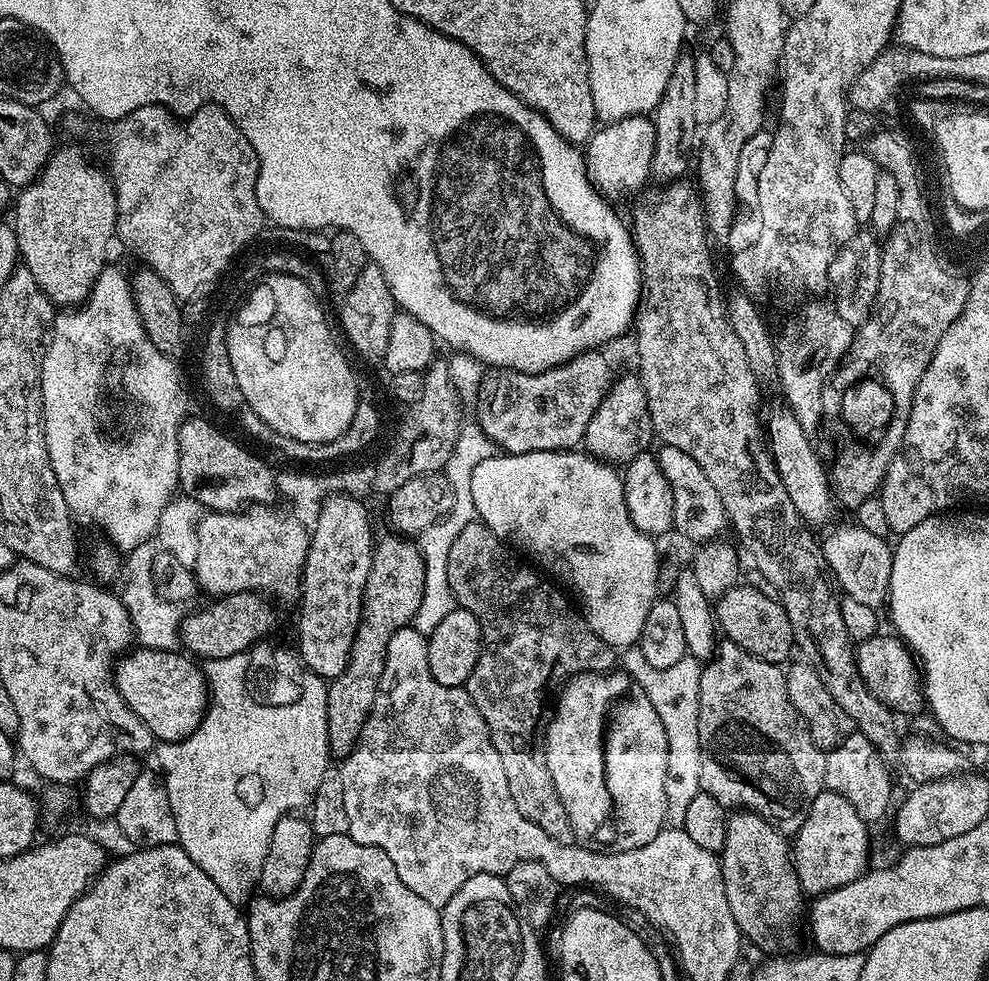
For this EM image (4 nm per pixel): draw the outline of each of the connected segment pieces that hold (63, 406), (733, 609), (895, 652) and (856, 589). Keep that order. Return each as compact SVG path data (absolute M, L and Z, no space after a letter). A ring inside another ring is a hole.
M104 267L82 306L61 311L53 319L50 339L47 341L42 362L42 402L44 403L46 450L50 454L50 462L54 474L58 478L58 486L66 498L66 506L79 519L81 516L82 519L97 524L108 535L106 537L107 543L126 554L126 552L134 551L139 544L150 539L152 535L152 539L157 535L162 510L166 510L166 506L177 495L180 479L176 471L176 421L179 420L183 408L181 395L186 390L186 384L180 377L177 361L171 356L162 354L162 350L158 350L158 346L154 346L154 342L150 342L136 309L136 298L132 294L129 277L127 275L124 277L122 269L112 267Z
M737 583L735 588L726 590L726 594L722 594L715 603L714 615L719 631L727 639L742 646L742 650L771 664L783 665L784 659L794 652L790 618L775 595L767 591L759 592L758 589L744 583Z
M877 634L869 640L859 641L854 648L858 674L862 674L862 682L882 702L897 714L912 716L915 712L924 712L926 701L924 698L924 685L918 661L911 648L895 634L883 636Z
M855 524L838 526L832 529L821 541L823 556L827 560L828 569L832 573L841 591L859 603L877 610L885 607L888 598L888 583L892 569L891 543L883 536L870 534Z

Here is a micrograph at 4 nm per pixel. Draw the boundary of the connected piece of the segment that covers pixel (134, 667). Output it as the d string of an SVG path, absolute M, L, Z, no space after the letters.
M143 646L137 649L117 659L114 665L118 694L122 694L126 706L130 706L132 713L152 731L157 741L185 740L200 725L208 709L208 682L201 667L180 650Z

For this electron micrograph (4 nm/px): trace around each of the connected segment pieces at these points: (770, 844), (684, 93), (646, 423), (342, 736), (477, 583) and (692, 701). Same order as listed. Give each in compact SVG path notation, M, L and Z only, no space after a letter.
M736 810L729 815L726 826L726 846L718 855L722 882L726 886L726 902L730 902L730 914L734 914L734 922L740 927L741 933L747 939L749 936L762 951L772 952L768 954L783 953L785 951L783 948L790 947L792 939L796 936L792 927L799 920L801 923L802 909L806 904L805 893L800 891L796 867L792 865L789 837L781 834L774 826L770 826L770 822L766 822L766 818L762 818L757 812Z
M688 54L681 55L680 61L674 66L674 74L670 74L670 82L666 84L666 94L662 102L658 102L654 113L656 126L656 146L654 148L651 179L661 180L667 186L679 181L680 176L688 168L688 159L693 159L694 149L698 144L698 125L694 114L694 70L696 61Z
M635 375L624 376L615 381L605 398L598 406L594 418L590 418L590 426L586 426L586 434L582 441L588 455L605 461L613 466L627 465L635 456L649 451L653 443L654 433L650 422L650 410L646 402L644 387Z
M391 535L375 541L350 662L346 670L328 684L328 746L340 758L347 756L360 741L362 726L374 706L378 682L386 666L386 646L390 646L390 638L394 638L398 629L409 627L416 619L418 606L422 606L426 570L420 549L411 539Z
M473 522L465 526L450 546L446 578L457 605L470 610L480 623L480 657L466 687L490 730L494 750L502 758L510 798L514 798L514 806L518 806L518 814L522 814L522 818L534 822L534 826L542 826L542 830L556 840L564 840L572 836L570 818L566 818L566 806L562 806L562 798L558 798L558 790L554 790L554 778L550 778L544 757L542 729L550 708L548 687L552 680L564 682L582 672L611 672L617 667L618 652L602 642L594 630L590 630L583 615L572 609L573 601L551 579L545 578L535 567L527 566L532 567L483 522Z
M638 646L625 649L620 656L623 671L627 672L636 684L642 686L643 692L650 699L651 705L661 719L667 736L667 818L669 827L681 828L686 820L687 807L691 799L702 790L701 784L701 750L697 734L697 714L700 711L701 663L685 656L667 667L658 670L650 666Z

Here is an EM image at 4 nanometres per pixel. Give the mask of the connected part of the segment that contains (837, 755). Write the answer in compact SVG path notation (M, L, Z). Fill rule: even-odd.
M859 734L847 736L838 747L831 749L825 755L826 774L824 787L834 794L842 794L854 810L858 810L858 818L872 826L875 820L880 820L890 812L890 794L894 787L892 776L888 773L889 761L885 760L876 747Z

